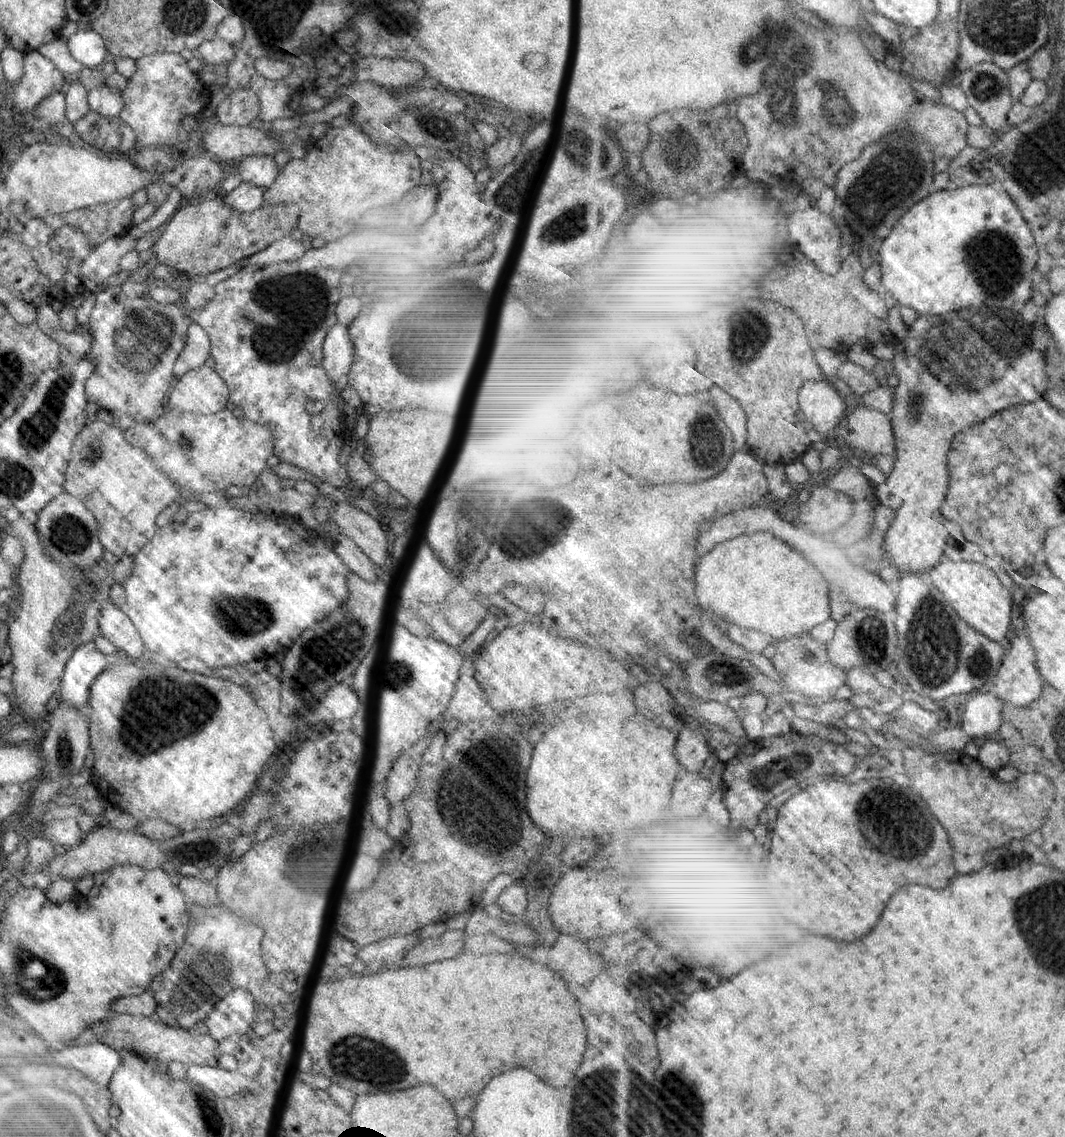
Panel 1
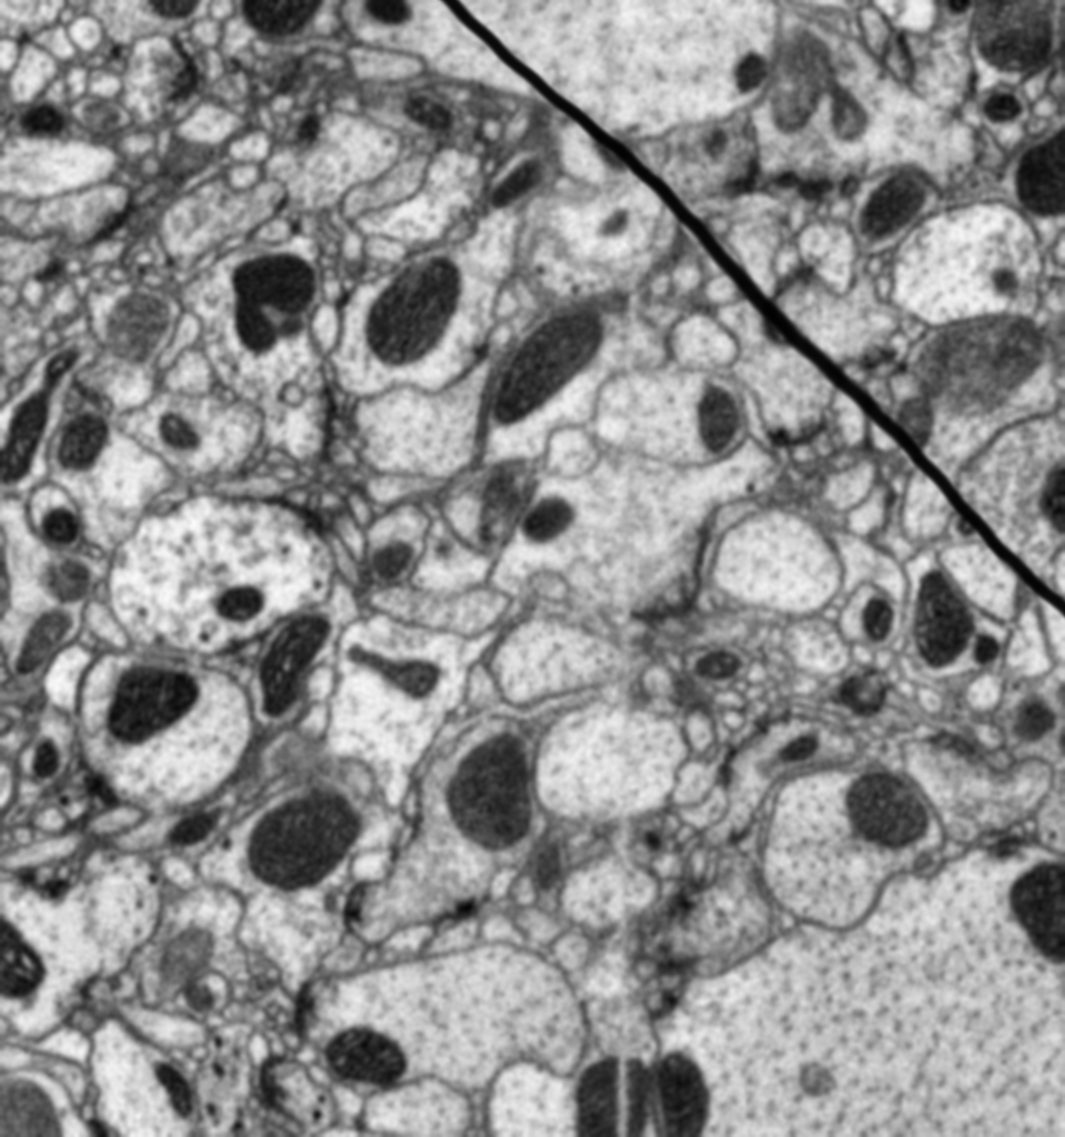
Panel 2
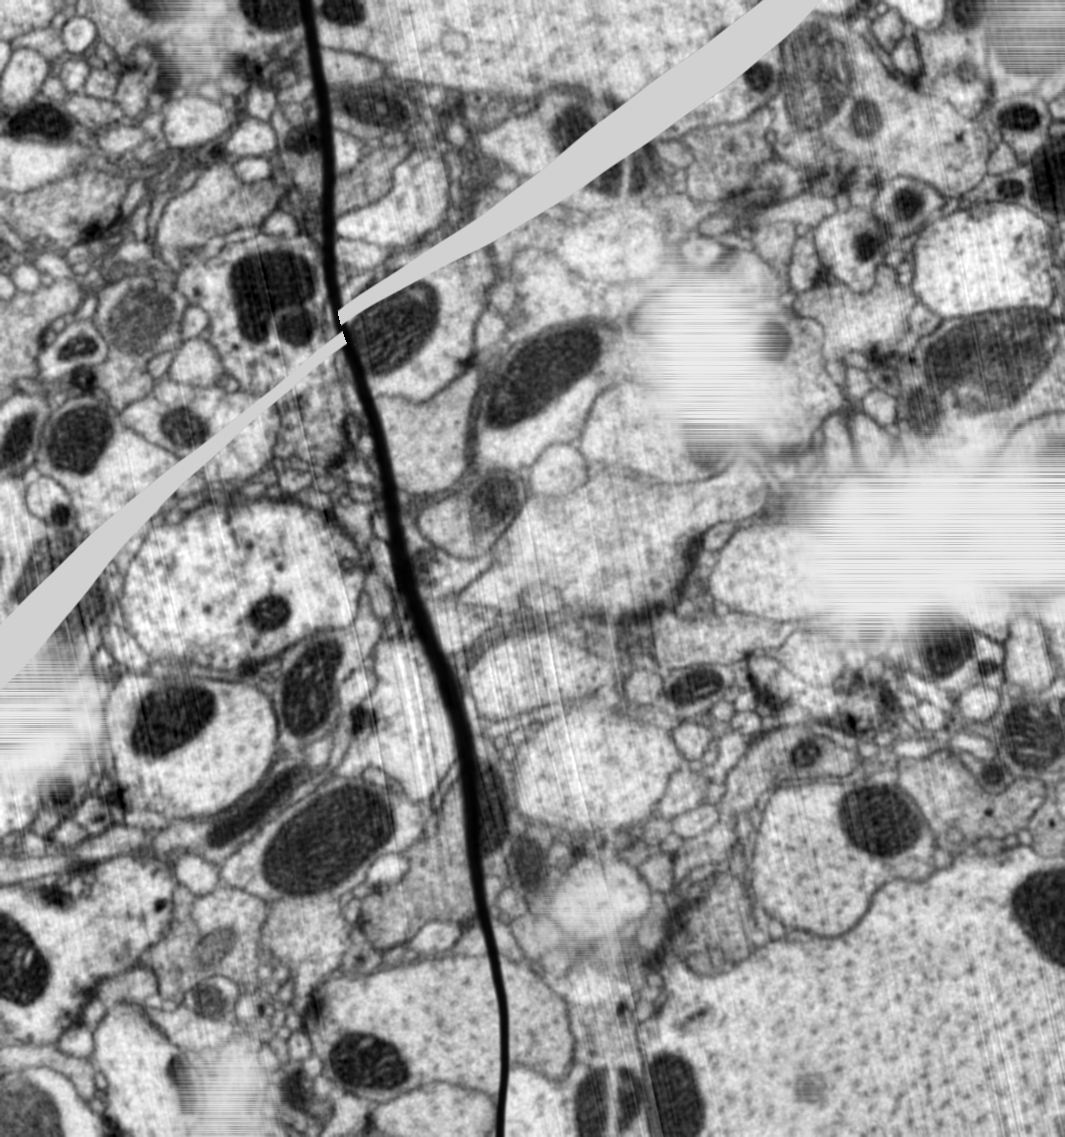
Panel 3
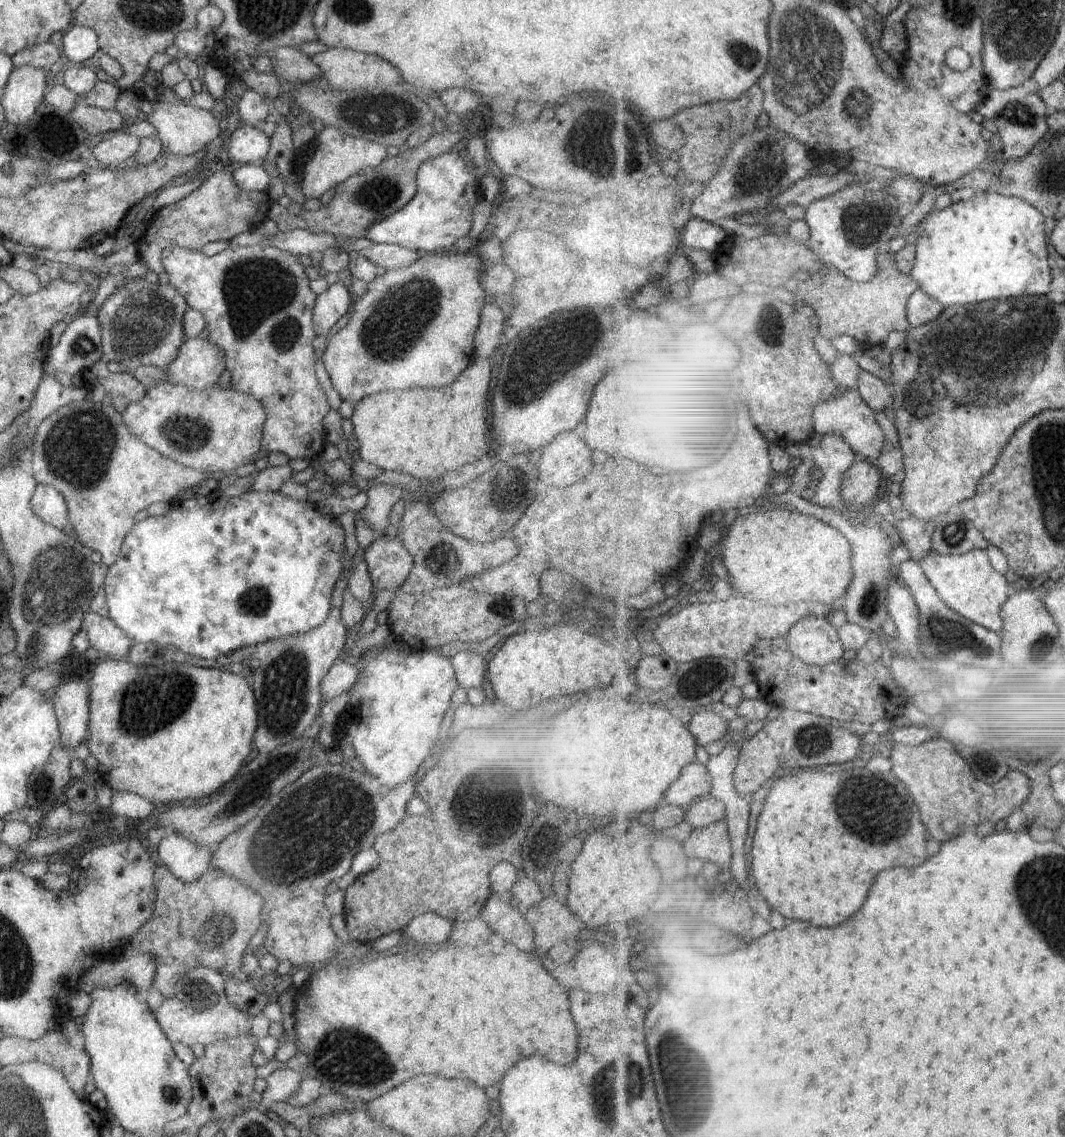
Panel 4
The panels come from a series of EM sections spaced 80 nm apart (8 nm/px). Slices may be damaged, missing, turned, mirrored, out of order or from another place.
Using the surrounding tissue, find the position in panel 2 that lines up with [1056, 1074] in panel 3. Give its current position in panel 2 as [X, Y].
[1059, 1068]

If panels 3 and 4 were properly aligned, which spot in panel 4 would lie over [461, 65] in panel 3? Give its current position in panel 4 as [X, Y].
[484, 74]

